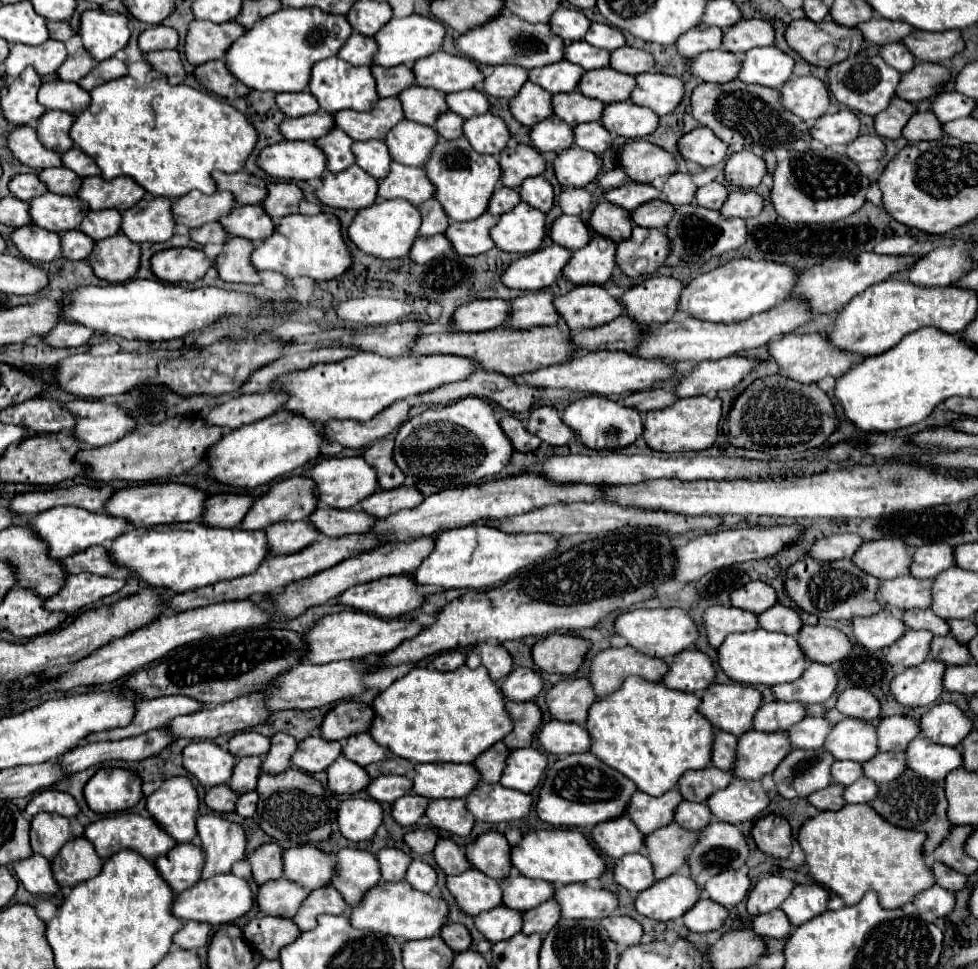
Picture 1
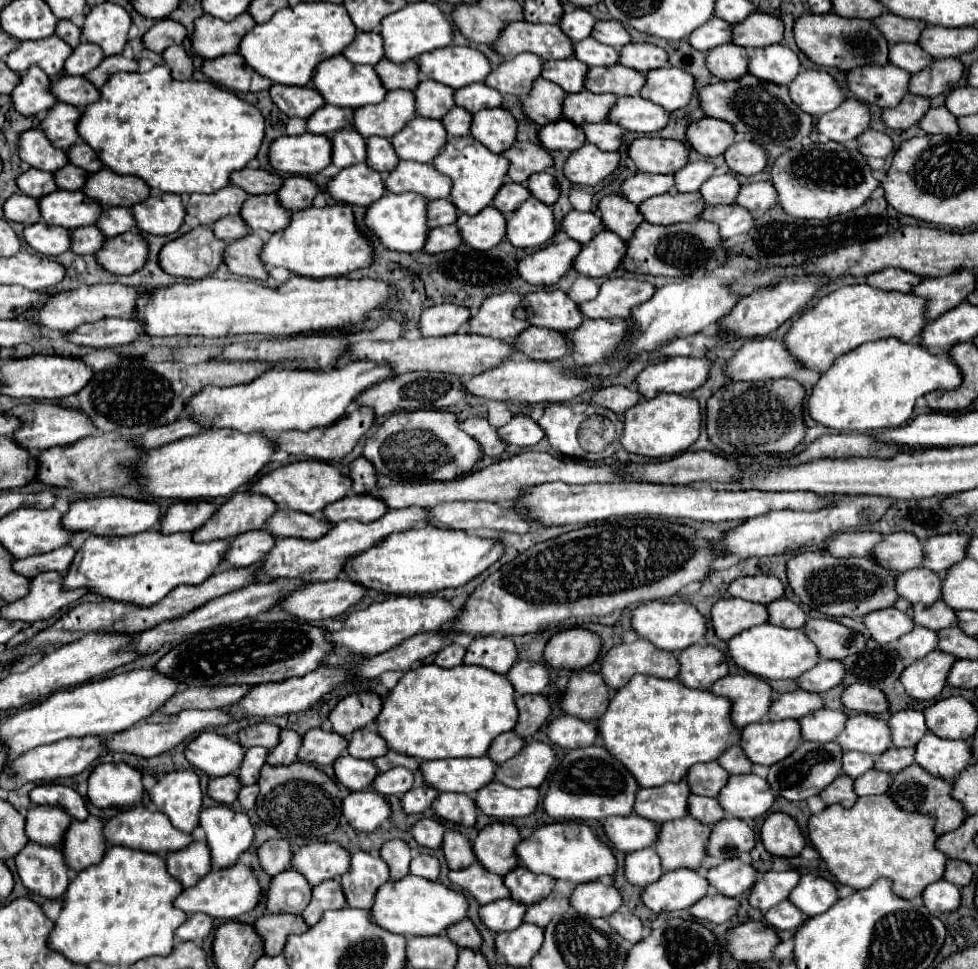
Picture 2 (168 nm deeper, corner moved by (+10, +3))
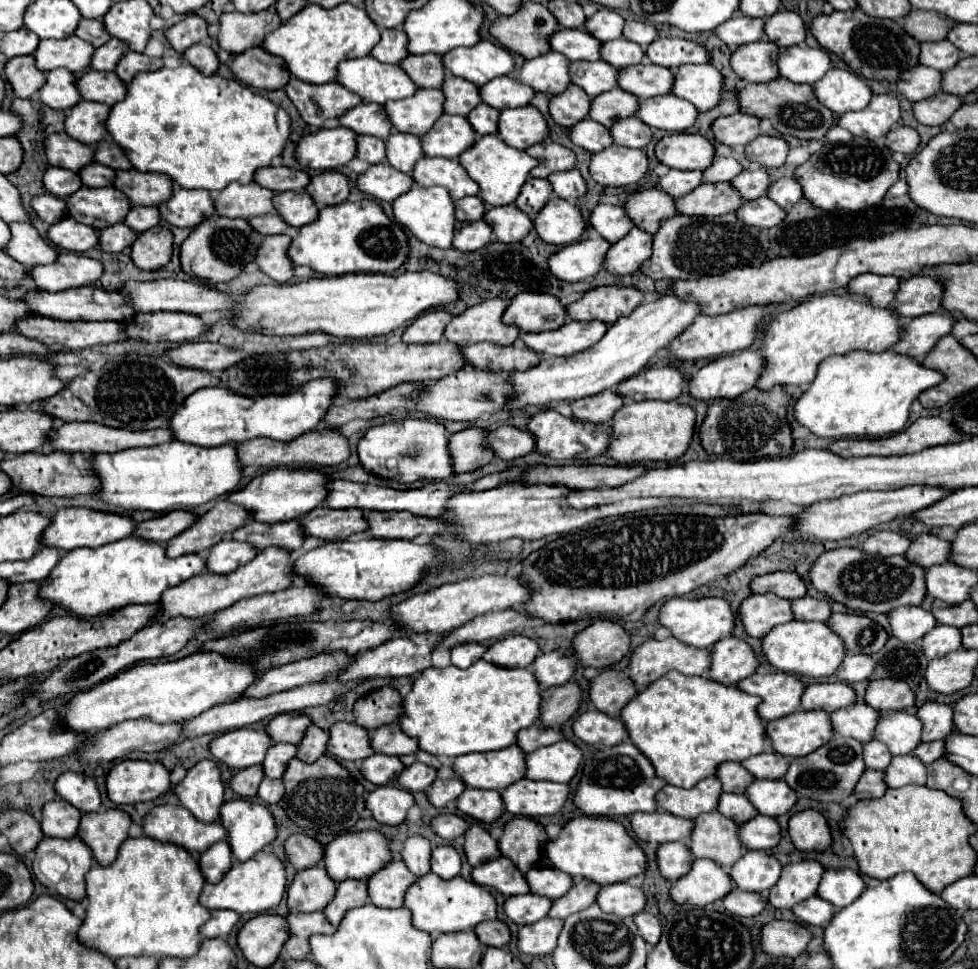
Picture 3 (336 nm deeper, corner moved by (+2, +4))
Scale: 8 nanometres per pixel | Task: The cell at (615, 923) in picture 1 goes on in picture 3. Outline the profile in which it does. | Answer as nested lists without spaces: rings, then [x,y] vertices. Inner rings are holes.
[[[640,912],[638,916],[634,916],[634,922],[638,924],[638,930],[642,932],[642,938],[650,944],[656,946],[662,934],[662,926],[660,920],[656,916],[652,916],[650,912]]]

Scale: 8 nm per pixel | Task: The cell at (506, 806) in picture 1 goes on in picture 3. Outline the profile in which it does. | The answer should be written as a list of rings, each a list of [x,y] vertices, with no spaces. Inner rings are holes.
[[[522,778],[502,792],[504,806],[516,816],[550,816],[562,810],[568,800],[570,784],[536,782]]]

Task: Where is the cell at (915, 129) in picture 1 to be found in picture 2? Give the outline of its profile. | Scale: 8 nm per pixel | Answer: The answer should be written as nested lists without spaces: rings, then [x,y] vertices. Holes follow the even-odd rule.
[[[938,107],[938,109],[930,109],[920,121],[918,127],[928,133],[928,135],[938,135],[938,133],[956,133],[958,125],[956,125],[956,117],[950,115],[950,111],[946,107]]]

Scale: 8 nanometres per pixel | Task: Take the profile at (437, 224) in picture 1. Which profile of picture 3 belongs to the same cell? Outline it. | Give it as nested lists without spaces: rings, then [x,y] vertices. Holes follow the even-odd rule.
[[[468,196],[462,200],[456,200],[456,218],[460,222],[482,220],[484,212],[486,212],[486,204],[478,196]]]

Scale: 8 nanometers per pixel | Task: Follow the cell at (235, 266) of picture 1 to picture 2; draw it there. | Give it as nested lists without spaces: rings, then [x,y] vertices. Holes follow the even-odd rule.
[[[248,233],[248,235],[240,237],[238,241],[232,241],[224,249],[222,263],[234,275],[242,275],[242,277],[266,281],[268,279],[268,273],[266,273],[260,257],[258,257],[262,245],[264,245],[264,241],[258,235]]]

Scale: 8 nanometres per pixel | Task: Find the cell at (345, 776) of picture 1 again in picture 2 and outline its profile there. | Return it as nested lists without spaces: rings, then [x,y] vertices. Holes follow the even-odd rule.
[[[344,753],[334,761],[334,775],[346,789],[362,791],[372,785],[378,771],[372,761],[358,761]]]

